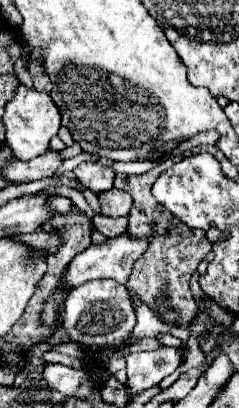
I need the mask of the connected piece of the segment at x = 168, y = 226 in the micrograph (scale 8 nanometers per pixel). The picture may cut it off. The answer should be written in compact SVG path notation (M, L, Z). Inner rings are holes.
M173 160L166 161L150 170L148 174L140 174L140 176L116 174L114 186L126 190L134 198L134 208L128 214L130 216L128 234L136 236L136 238L146 238L150 242L148 250L134 264L132 276L126 284L128 292L138 294L152 310L154 310L154 296L158 292L166 292L172 300L170 306L178 308L178 312L180 312L180 326L186 328L188 320L194 320L194 316L196 316L196 302L192 298L188 282L190 282L190 276L196 272L198 264L210 252L212 244L206 240L202 230L192 230L186 224L182 224L180 220L172 218L172 214L166 212L166 208L162 204L158 204L150 192L150 188L158 176L172 164L174 164Z

